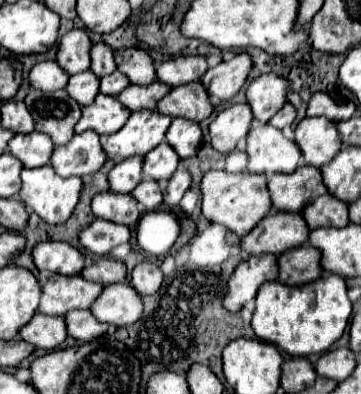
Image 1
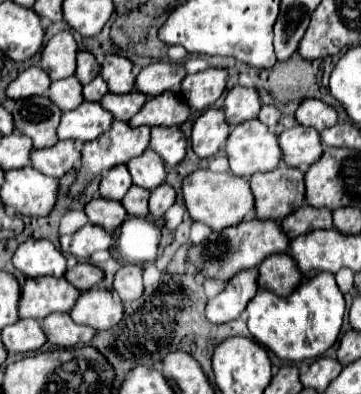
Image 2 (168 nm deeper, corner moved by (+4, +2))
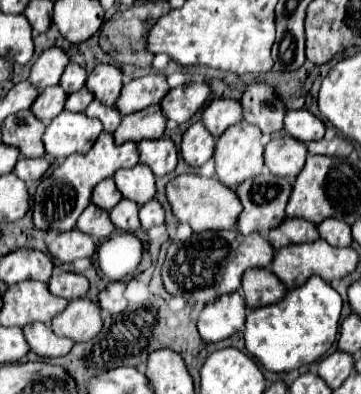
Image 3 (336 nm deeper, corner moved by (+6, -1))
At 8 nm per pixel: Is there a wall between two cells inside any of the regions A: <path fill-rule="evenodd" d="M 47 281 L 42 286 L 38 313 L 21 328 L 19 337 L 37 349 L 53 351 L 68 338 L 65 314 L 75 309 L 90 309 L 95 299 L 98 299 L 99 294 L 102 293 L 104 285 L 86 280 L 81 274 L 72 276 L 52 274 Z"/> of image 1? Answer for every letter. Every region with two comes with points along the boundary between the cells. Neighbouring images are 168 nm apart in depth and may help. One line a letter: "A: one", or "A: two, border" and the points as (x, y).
A: two, border (38, 312), (51, 315), (64, 316)

